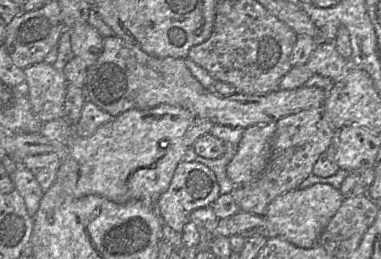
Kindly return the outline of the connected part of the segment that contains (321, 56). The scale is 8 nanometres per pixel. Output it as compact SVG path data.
M334 42L319 44L306 65L315 74L336 81L353 66L351 60L343 58L336 50Z

